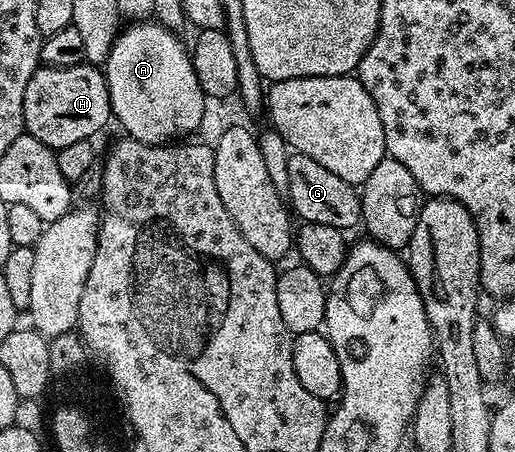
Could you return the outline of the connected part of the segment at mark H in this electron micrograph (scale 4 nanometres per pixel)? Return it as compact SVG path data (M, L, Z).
M81 64L70 68L41 65L30 76L24 97L24 129L42 144L58 151L77 140L92 140L112 118L108 82L103 69Z

